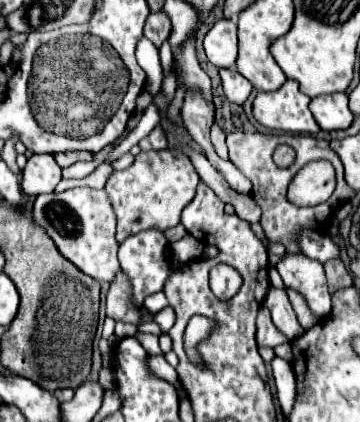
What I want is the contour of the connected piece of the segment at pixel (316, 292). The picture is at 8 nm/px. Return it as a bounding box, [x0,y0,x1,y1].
[276,253,332,319]

